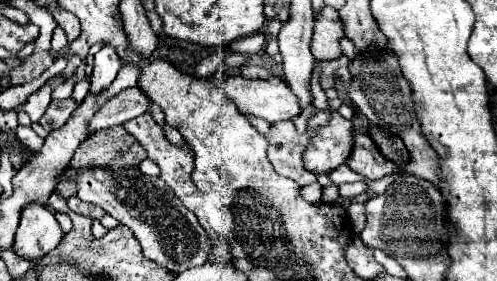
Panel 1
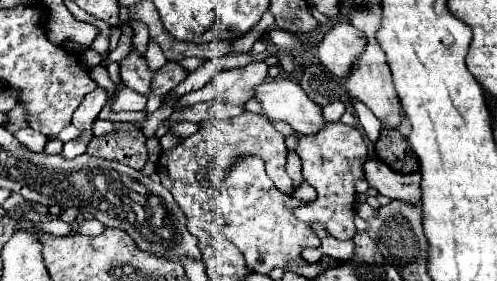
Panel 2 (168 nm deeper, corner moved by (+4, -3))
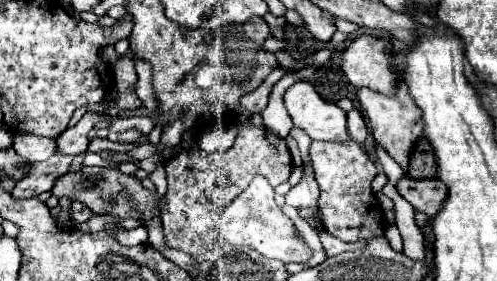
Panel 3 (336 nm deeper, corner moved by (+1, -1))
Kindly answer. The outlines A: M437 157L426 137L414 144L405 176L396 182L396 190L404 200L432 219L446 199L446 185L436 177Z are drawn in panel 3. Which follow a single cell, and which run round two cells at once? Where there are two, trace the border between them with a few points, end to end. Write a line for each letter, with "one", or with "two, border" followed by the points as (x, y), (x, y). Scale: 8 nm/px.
A: two, border (406, 173), (409, 177), (413, 178), (435, 177)

